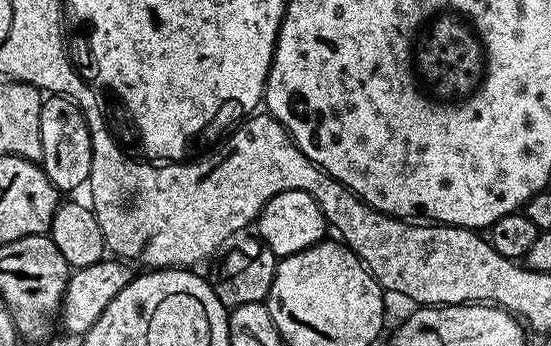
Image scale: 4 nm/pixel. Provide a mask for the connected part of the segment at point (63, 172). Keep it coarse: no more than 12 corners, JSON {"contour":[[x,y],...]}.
{"contour":[[75,100],[44,101],[46,178],[64,194],[87,185],[92,143]]}

